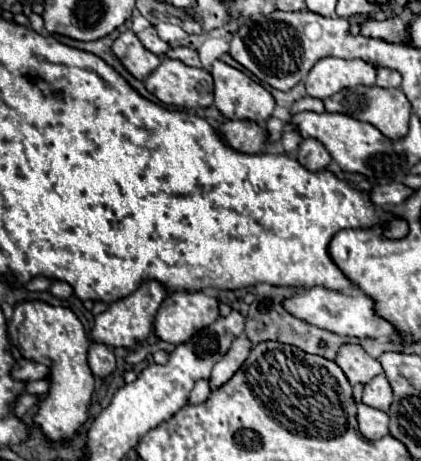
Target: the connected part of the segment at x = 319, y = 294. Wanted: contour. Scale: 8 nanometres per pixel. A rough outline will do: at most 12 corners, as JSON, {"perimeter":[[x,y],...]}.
{"perimeter":[[314,286],[284,306],[348,338],[394,338],[364,292]]}

